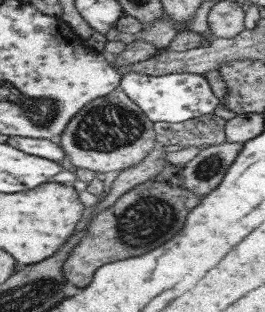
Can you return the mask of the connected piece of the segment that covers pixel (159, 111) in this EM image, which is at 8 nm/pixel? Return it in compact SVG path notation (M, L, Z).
M128 73L121 79L121 91L138 105L142 114L151 122L178 123L212 113L219 104L211 93L206 78L192 73L168 74L159 77L140 73Z

